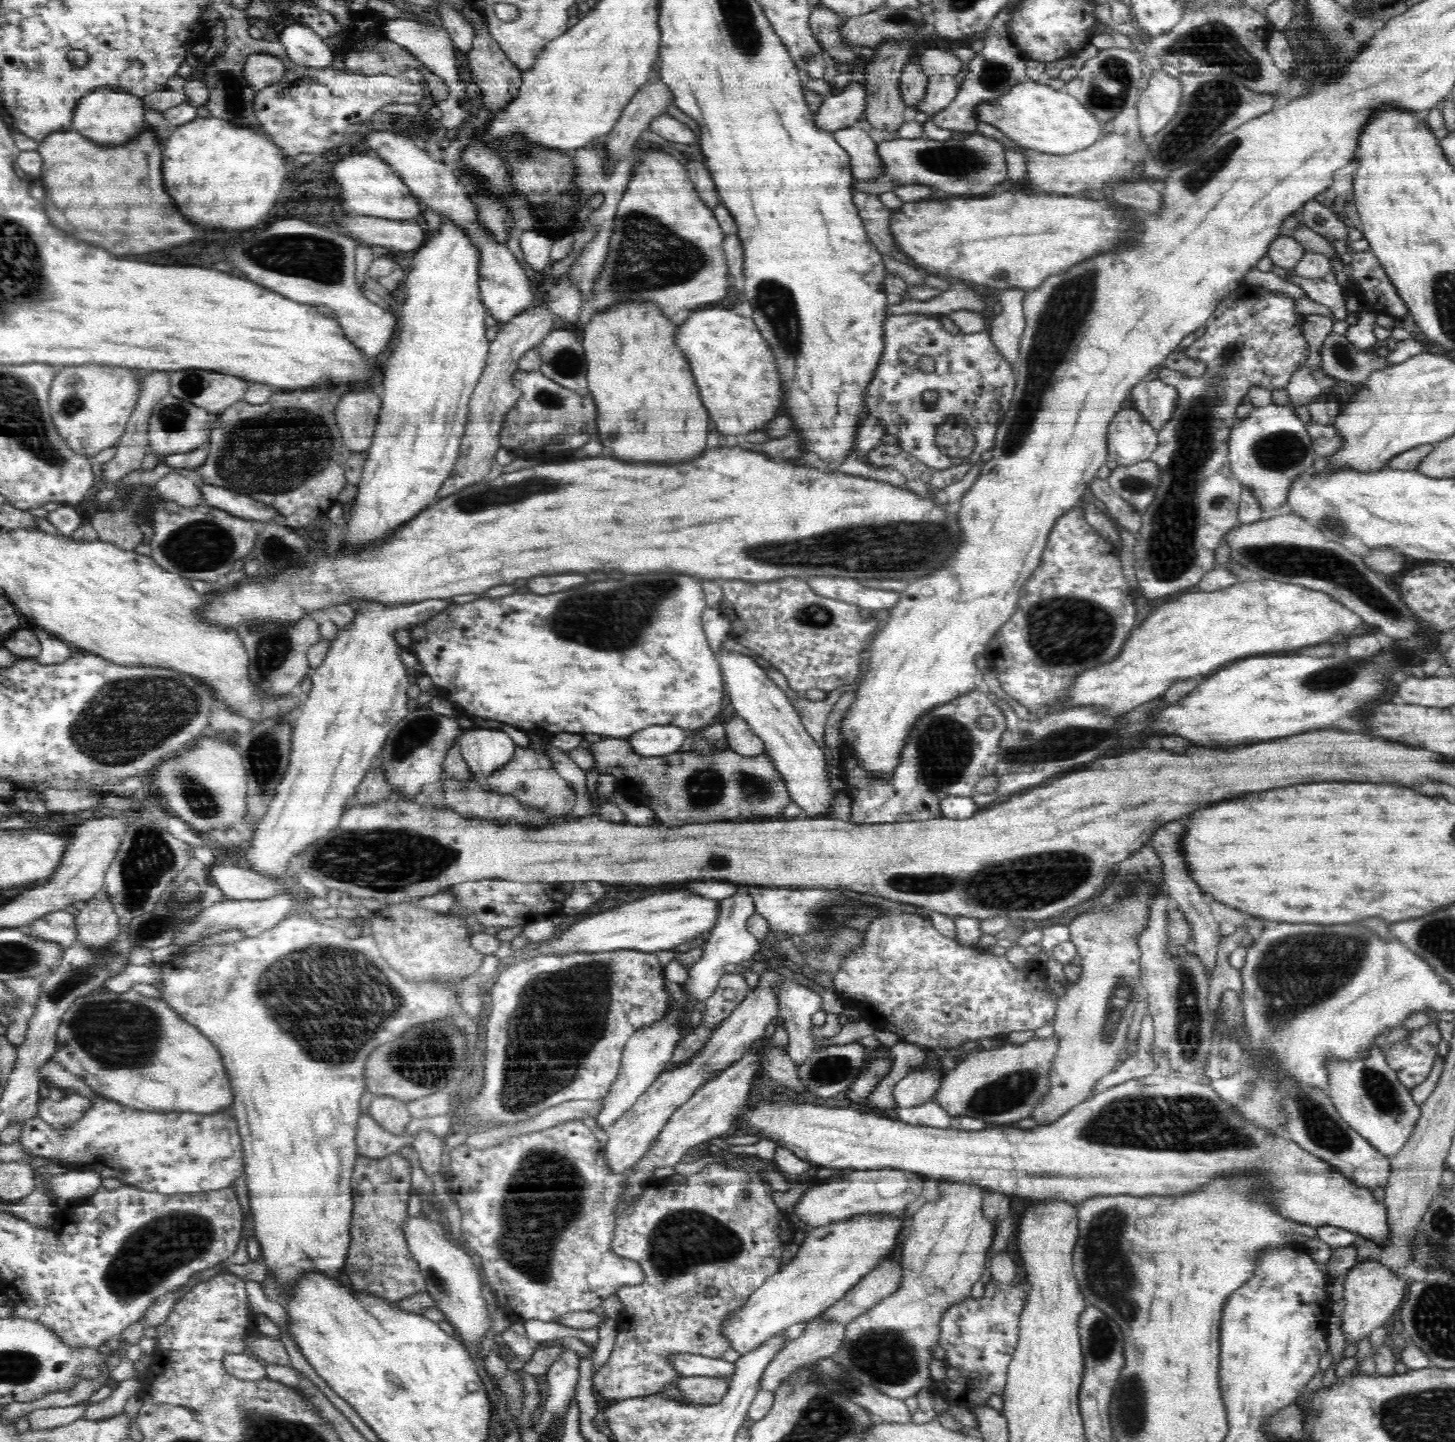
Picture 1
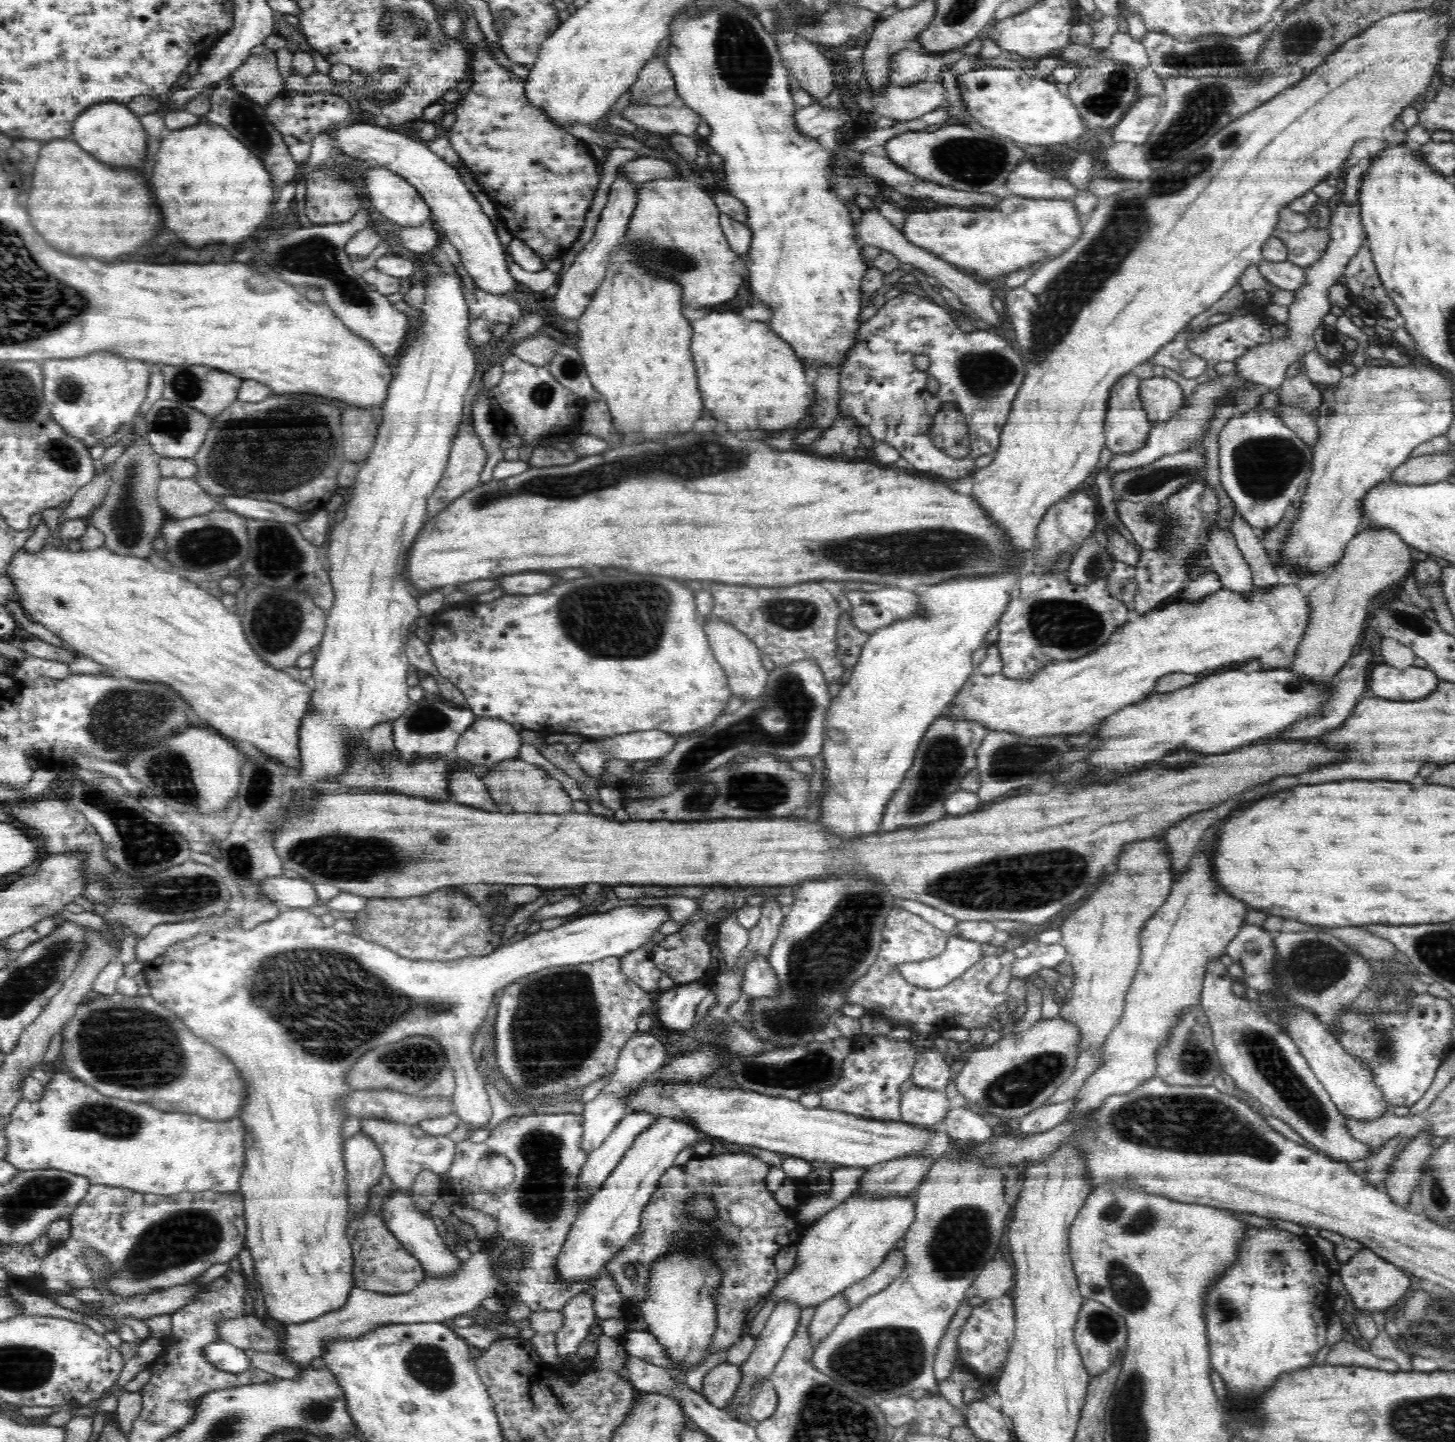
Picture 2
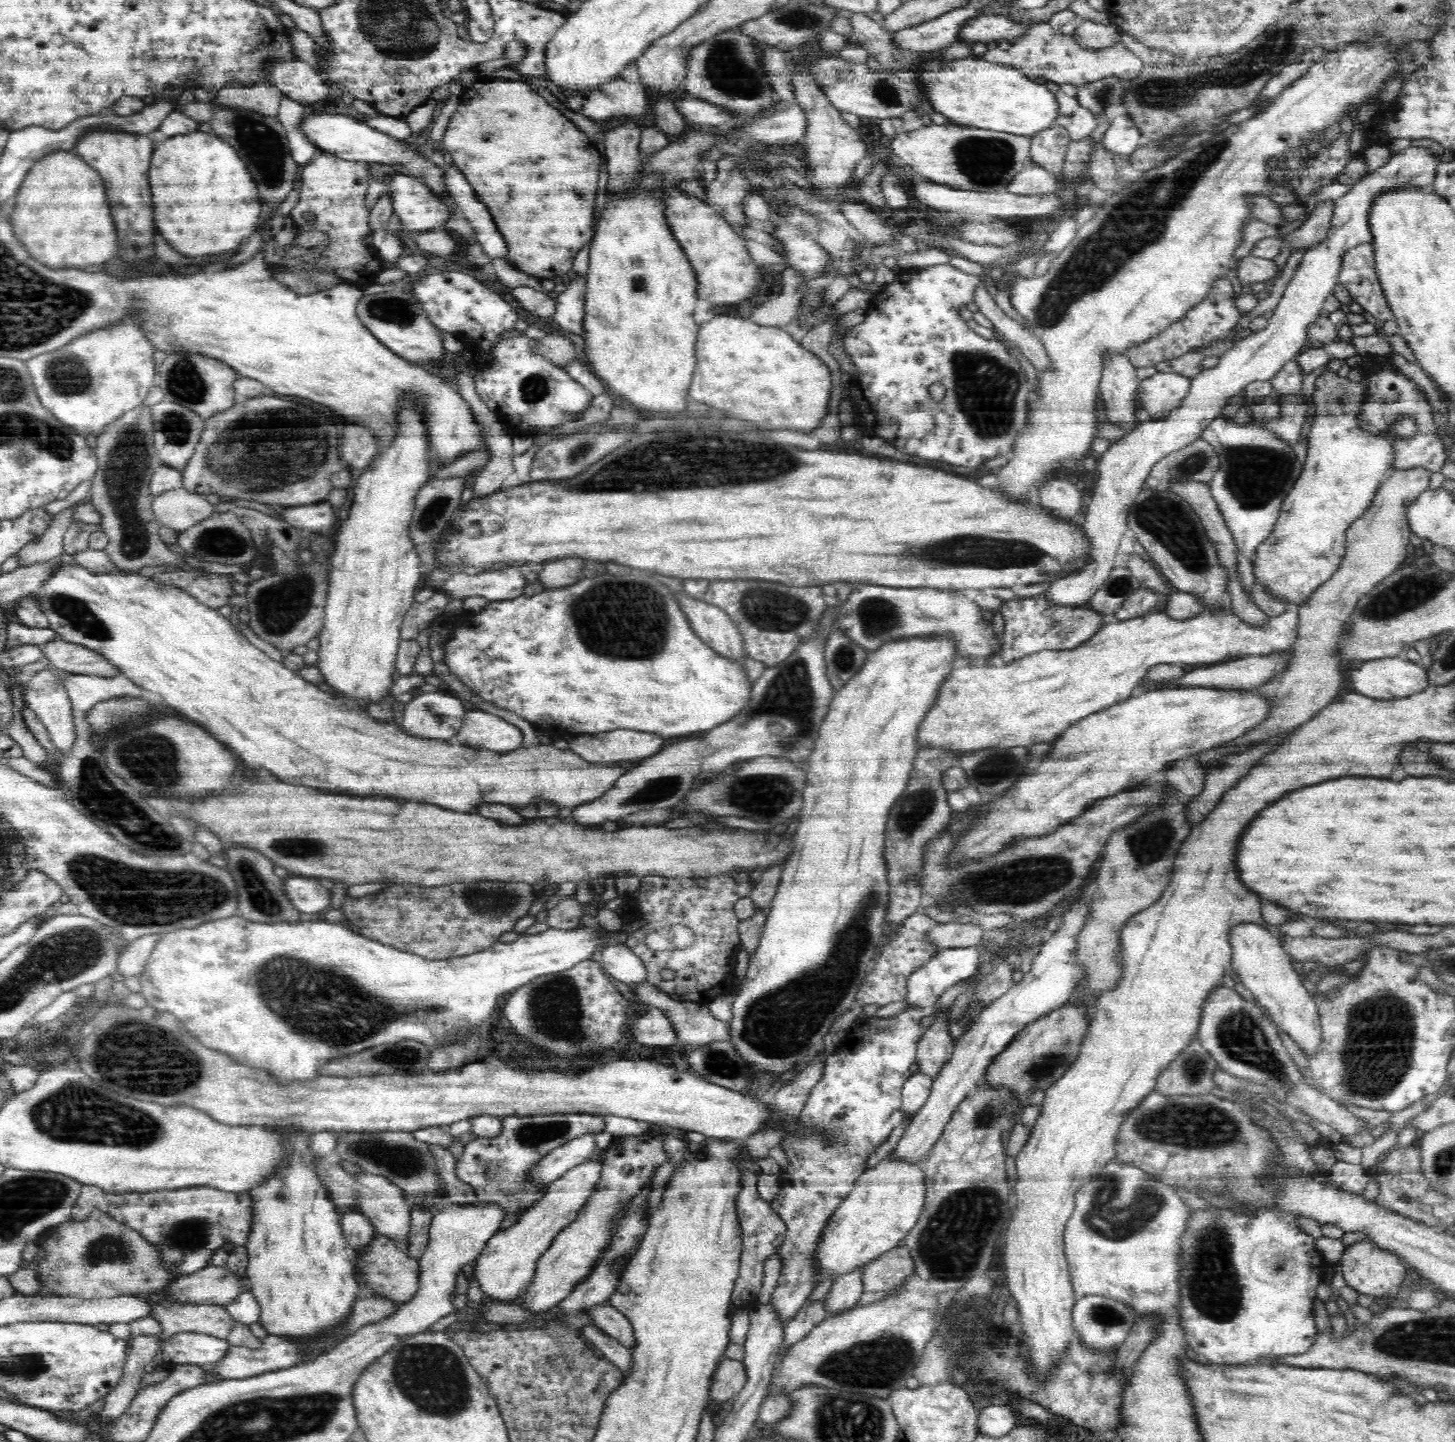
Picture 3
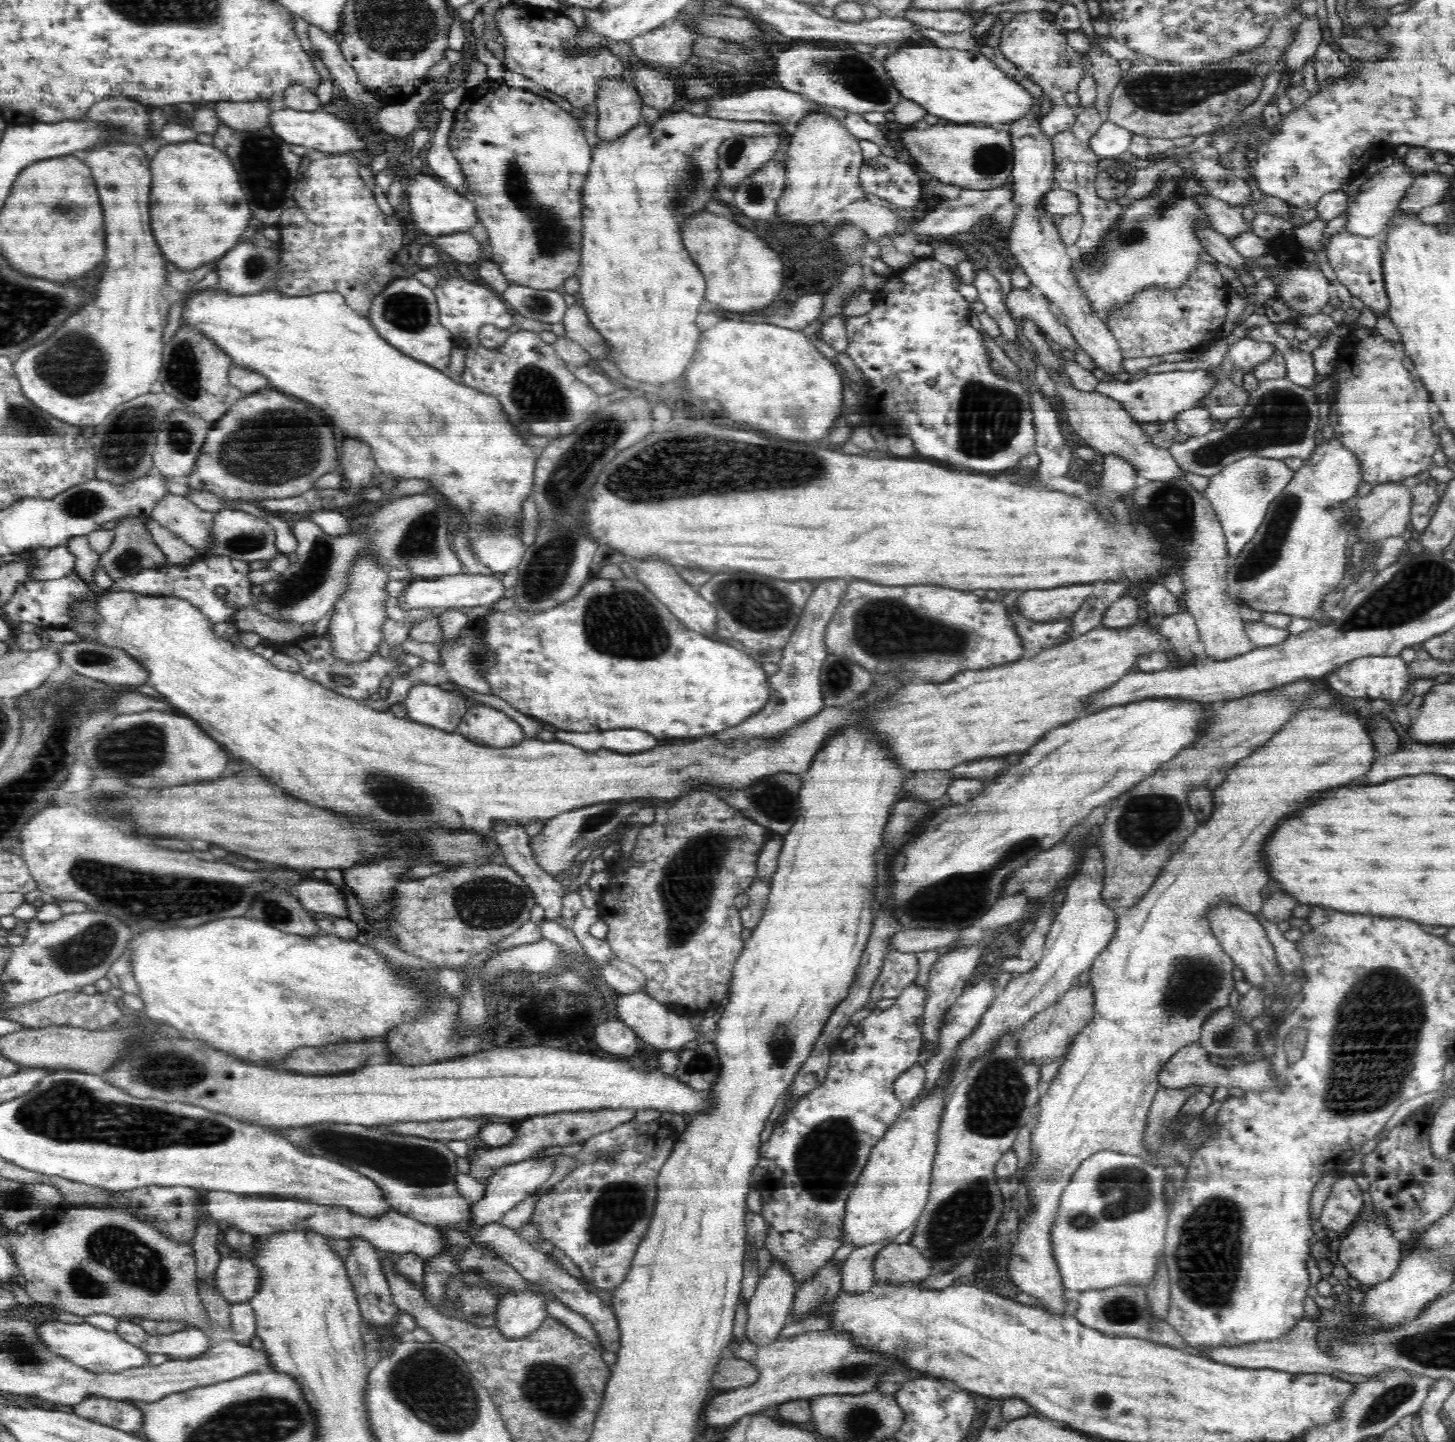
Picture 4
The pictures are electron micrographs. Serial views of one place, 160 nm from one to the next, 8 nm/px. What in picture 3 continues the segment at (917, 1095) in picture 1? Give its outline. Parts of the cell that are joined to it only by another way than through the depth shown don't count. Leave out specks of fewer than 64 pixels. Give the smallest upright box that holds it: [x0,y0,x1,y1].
[915,1009,954,1079]

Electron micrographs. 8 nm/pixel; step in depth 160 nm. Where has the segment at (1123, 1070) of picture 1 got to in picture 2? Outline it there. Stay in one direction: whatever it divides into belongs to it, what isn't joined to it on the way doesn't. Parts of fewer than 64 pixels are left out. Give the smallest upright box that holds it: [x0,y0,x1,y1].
[1018,1102,1073,1135]

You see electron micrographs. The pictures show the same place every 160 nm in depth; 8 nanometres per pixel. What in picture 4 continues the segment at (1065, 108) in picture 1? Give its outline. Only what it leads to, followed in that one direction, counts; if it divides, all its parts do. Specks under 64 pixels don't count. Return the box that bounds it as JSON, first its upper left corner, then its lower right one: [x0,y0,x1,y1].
[886,40,1033,127]

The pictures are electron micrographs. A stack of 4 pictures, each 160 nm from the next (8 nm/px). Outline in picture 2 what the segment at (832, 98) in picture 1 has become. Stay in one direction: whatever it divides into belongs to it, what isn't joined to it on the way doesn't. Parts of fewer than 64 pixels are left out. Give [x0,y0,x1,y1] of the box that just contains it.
[794,103,849,139]

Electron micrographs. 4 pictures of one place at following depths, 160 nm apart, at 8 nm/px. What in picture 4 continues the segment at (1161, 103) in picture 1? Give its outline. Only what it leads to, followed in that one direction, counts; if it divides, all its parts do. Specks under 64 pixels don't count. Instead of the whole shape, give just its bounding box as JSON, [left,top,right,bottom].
[1089,121,1133,162]

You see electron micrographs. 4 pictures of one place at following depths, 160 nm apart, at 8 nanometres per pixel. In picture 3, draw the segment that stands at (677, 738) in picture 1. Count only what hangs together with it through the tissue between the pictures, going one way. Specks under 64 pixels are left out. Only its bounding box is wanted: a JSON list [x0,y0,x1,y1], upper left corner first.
[564,730,664,764]

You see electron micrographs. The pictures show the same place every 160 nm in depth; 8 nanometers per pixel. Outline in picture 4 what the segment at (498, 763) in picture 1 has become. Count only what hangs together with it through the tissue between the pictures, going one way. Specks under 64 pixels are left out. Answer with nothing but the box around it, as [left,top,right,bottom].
[456,703,526,748]

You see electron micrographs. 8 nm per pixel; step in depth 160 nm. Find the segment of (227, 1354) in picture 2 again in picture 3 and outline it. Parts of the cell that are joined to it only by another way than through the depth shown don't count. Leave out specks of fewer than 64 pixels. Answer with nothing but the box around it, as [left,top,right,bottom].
[158,1332,231,1366]

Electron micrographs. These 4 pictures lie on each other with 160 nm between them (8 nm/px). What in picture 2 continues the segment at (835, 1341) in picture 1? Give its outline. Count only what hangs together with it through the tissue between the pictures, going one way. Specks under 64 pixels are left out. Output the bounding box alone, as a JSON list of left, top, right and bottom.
[807,1292,850,1346]

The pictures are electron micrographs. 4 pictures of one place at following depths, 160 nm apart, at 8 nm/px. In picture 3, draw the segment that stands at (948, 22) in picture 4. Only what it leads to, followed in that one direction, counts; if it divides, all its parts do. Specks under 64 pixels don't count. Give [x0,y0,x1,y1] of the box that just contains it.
[961,15,1029,45]

